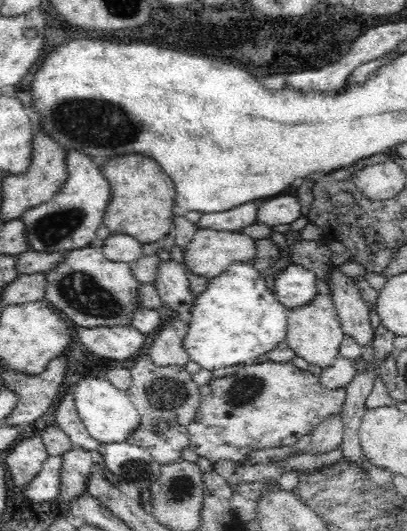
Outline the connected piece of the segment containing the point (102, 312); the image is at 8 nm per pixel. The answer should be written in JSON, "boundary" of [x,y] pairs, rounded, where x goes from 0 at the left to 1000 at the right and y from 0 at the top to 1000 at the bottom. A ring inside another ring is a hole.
{"boundary":[[[226,460],[172,471],[157,488],[111,514],[108,567],[152,584],[187,612],[236,614],[322,612],[351,629],[391,621],[396,601],[383,584],[356,580],[339,563],[342,529],[322,516],[310,493],[258,486],[251,465]]]}

